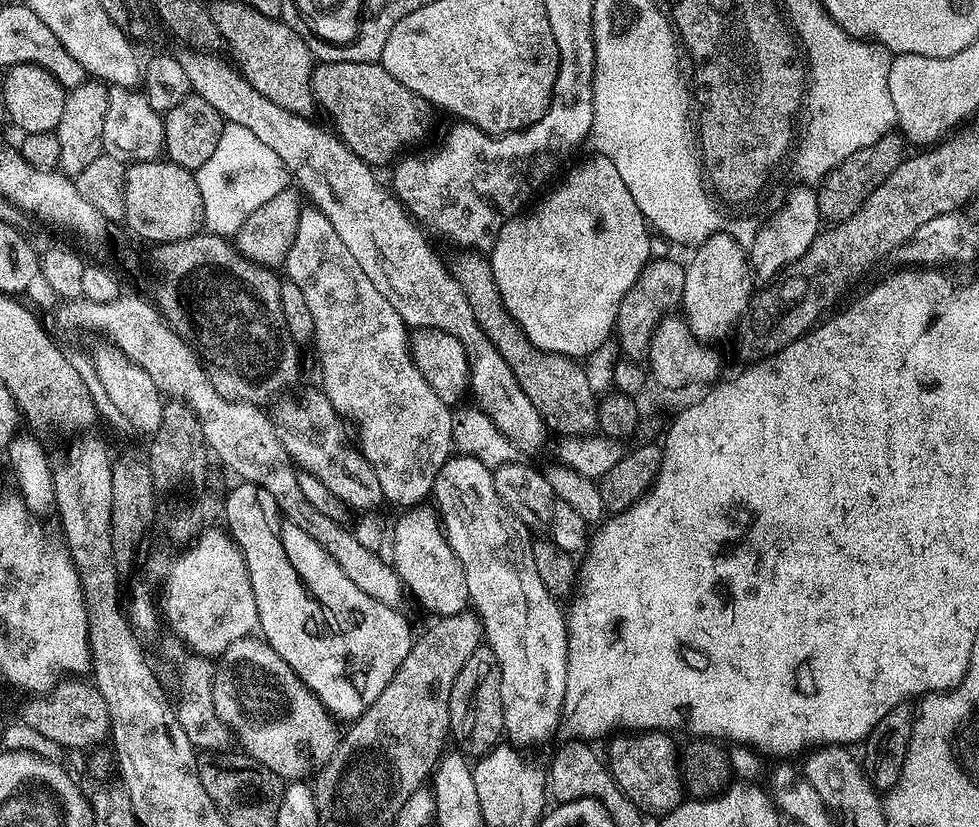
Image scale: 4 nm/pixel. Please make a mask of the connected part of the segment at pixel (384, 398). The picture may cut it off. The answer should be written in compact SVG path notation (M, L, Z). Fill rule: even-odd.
M304 210L302 212L298 222L298 232L294 237L294 244L290 248L286 261L287 268L287 279L292 280L294 286L298 286L298 290L302 290L302 295L305 296L306 302L310 306L310 314L314 314L314 330L316 331L314 345L316 344L316 352L320 355L321 382L319 381L319 383L341 417L347 418L349 421L352 419L356 423L356 428L360 431L358 447L370 462L370 466L374 466L374 474L378 474L378 486L382 486L385 501L389 505L391 503L397 504L397 509L400 510L407 510L425 503L432 496L432 487L436 485L436 479L442 470L442 466L454 452L452 443L453 409L444 404L442 398L438 398L438 394L434 394L434 390L430 390L430 382L426 382L426 378L422 378L422 374L414 366L410 351L410 329L408 325L404 323L404 319L400 317L398 310L394 306L390 306L390 302L386 302L386 298L382 298L382 294L378 294L374 282L370 282L370 278L366 278L366 274L362 274L362 266L358 266L358 262L354 262L354 254L350 254L350 250L346 250L346 246L342 246L342 238L338 238L334 226L330 226L330 222L321 212L315 210Z

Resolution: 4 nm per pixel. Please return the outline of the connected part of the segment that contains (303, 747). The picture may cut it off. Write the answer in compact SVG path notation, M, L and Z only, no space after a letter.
M255 635L244 636L238 642L226 646L226 650L220 653L218 659L215 661L215 665L216 672L210 678L214 710L218 714L220 721L222 721L222 723L228 728L229 733L231 733L235 739L236 736L240 739L241 746L245 748L243 751L247 753L255 763L266 766L270 770L274 770L274 774L278 774L280 779L285 782L303 781L305 778L311 777L313 774L319 772L320 769L328 763L328 759L334 754L334 750L338 743L338 731L336 732L337 721L334 719L333 713L325 707L323 701L321 701L319 697L317 697L315 693L313 693L311 689L300 680L300 676L294 672L291 666L288 665L288 663L285 662L285 660L282 659L270 645L268 645L267 640L257 638Z

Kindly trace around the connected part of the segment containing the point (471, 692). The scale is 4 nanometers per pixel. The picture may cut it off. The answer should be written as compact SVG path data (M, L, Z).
M481 646L474 650L474 654L470 654L470 659L466 661L466 666L462 666L462 674L454 678L454 690L450 690L448 727L451 739L456 739L460 746L459 751L469 757L474 756L472 758L484 756L501 743L505 735L502 718L502 670L492 648Z

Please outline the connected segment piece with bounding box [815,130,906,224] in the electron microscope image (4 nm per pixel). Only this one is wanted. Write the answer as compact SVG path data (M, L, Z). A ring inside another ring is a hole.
M893 130L881 138L874 146L866 146L857 155L846 158L838 166L834 166L827 172L823 180L819 181L815 189L817 196L817 208L821 217L832 224L840 224L850 214L854 214L898 170L898 166L906 158L906 141L899 131Z

